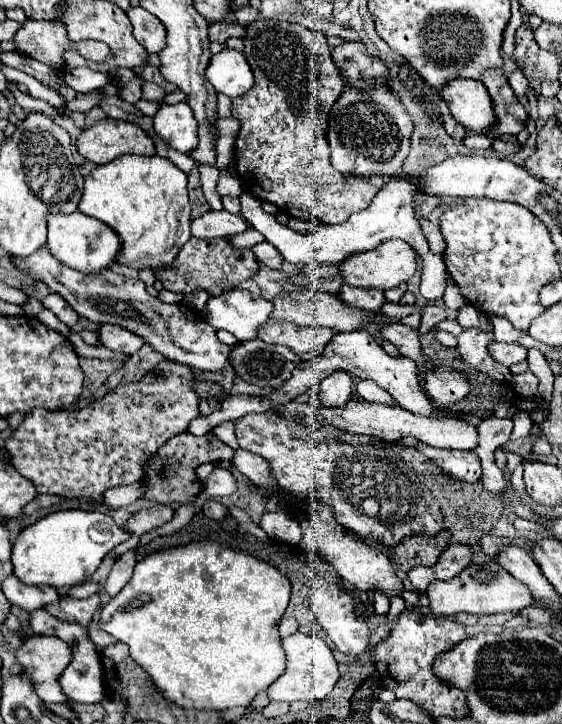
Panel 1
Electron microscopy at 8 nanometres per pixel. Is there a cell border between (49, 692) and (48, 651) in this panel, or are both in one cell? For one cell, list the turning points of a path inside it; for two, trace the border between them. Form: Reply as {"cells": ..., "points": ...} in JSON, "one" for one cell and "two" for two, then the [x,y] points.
{"cells":"one","points":[[46,672]]}

